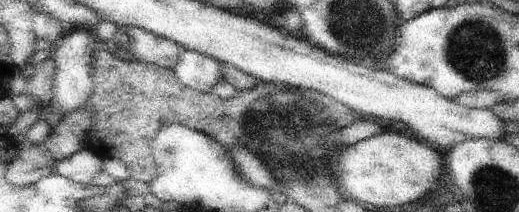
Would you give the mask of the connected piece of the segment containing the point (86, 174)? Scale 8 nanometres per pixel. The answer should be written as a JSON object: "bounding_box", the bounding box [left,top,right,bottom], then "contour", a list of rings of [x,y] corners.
{"bounding_box":[56,147,104,184],"contour":[[[84,147],[74,155],[56,162],[57,173],[70,181],[93,184],[94,179],[104,171],[102,157],[90,148]]]}

